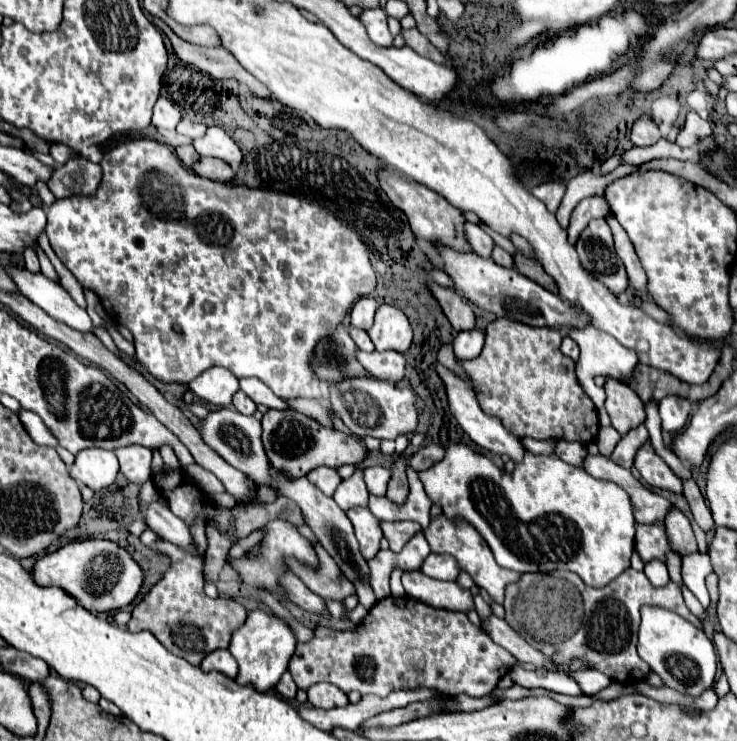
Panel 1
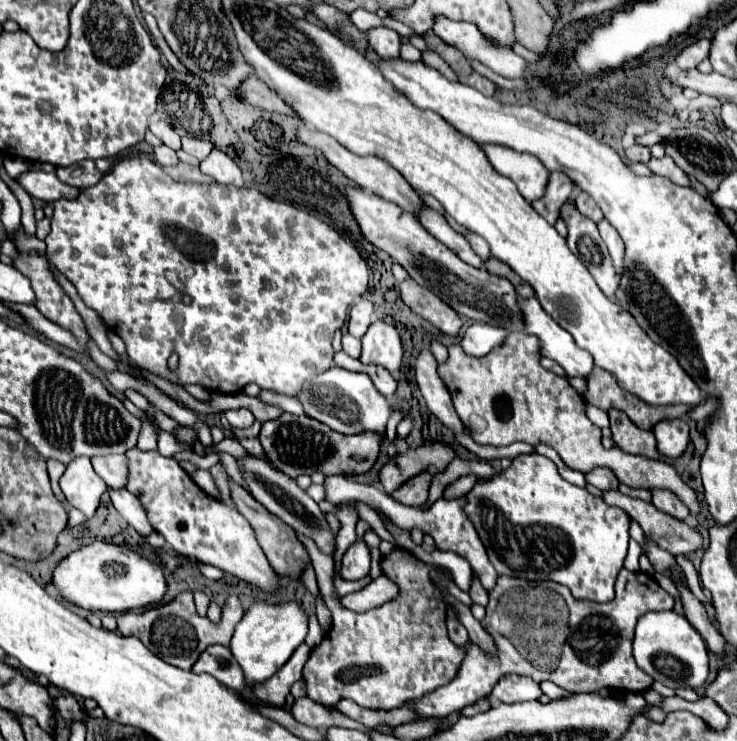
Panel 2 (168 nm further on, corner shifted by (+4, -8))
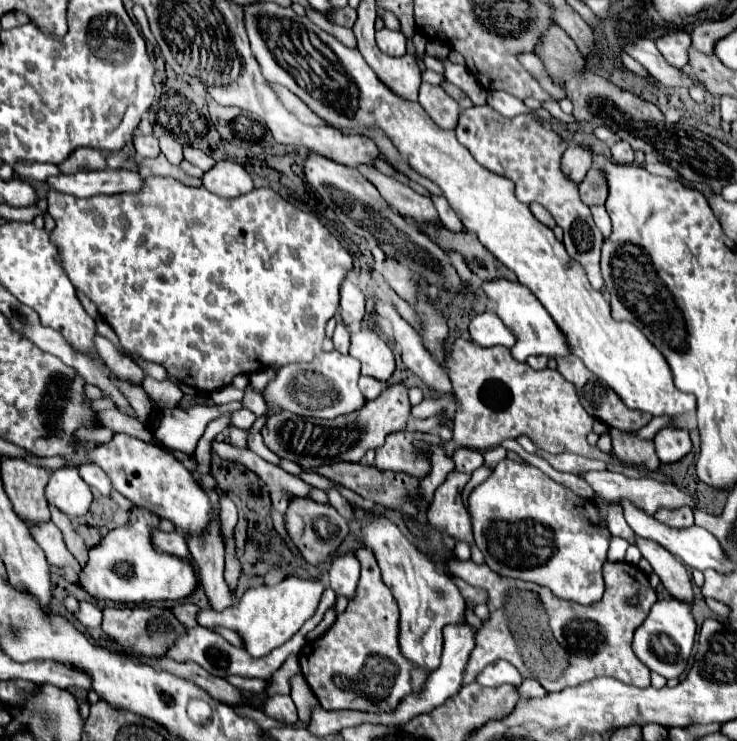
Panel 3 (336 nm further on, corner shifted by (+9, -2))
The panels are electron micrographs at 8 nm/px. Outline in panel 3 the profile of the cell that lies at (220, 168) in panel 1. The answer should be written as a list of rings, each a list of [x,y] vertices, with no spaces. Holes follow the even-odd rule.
[[[159,155],[159,157],[155,157],[155,159],[137,159],[137,163],[139,163],[139,169],[141,169],[141,171],[145,169],[145,171],[149,171],[149,173],[153,173],[153,175],[175,177],[175,179],[179,179],[179,181],[185,183],[185,185],[201,187],[201,179],[187,175],[181,167],[173,167],[173,165],[165,159],[165,155]]]

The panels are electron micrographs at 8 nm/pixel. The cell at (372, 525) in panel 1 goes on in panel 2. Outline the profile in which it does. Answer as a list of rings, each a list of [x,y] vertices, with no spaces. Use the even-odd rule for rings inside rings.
[[[360,539],[344,553],[340,577],[346,581],[356,581],[366,577],[368,571],[370,571],[370,551],[368,545]]]

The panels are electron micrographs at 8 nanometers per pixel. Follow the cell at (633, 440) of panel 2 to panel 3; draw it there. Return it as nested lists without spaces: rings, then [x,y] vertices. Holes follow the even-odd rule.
[[[609,427],[609,435],[613,441],[613,453],[627,463],[645,463],[649,469],[659,467],[659,459],[655,455],[655,443],[651,439],[639,439],[631,431],[615,431]]]

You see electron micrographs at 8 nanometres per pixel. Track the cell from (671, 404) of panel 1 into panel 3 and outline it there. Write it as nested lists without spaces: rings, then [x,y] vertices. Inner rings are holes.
[[[665,427],[655,433],[655,447],[657,447],[657,457],[663,463],[673,463],[685,457],[691,451],[691,439],[687,429],[677,429],[677,427]]]

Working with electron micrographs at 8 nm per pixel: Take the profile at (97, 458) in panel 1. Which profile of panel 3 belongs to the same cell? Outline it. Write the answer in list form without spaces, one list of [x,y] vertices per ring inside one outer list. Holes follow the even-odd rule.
[[[75,465],[53,471],[45,489],[45,497],[51,505],[59,507],[69,517],[85,515],[93,501],[91,489],[81,479],[81,475],[77,475]]]

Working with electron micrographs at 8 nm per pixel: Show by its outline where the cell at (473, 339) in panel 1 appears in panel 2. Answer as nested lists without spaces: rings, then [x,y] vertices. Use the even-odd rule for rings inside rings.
[[[474,323],[466,331],[462,339],[462,347],[468,355],[482,357],[482,355],[488,355],[492,349],[500,347],[506,337],[508,337],[508,331],[502,327],[494,327],[488,323]]]

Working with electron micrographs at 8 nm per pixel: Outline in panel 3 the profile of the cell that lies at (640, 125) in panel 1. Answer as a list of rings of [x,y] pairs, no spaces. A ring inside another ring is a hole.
[[[625,141],[615,143],[615,145],[611,147],[611,155],[613,155],[613,161],[615,161],[615,163],[621,163],[621,165],[629,165],[629,163],[633,163],[633,159],[635,159],[633,147],[629,147],[629,143],[625,143]]]

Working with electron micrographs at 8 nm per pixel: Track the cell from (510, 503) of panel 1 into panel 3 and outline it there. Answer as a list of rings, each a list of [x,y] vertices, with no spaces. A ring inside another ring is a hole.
[[[503,459],[487,481],[469,493],[469,513],[475,543],[485,555],[485,563],[495,573],[549,587],[557,597],[583,605],[597,603],[603,597],[603,565],[607,561],[611,533],[607,521],[601,519],[597,505],[589,499],[583,499],[569,487],[553,481],[531,463]]]

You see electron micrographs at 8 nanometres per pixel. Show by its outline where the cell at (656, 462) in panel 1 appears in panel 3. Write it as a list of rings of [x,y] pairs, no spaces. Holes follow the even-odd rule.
[[[679,507],[677,511],[657,511],[655,517],[665,525],[677,527],[677,529],[693,525],[693,511],[689,511],[689,507]]]

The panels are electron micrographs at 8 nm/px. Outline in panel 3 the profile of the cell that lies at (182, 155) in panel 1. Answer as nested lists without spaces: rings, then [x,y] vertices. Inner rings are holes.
[[[153,135],[135,137],[133,143],[135,143],[135,149],[137,149],[137,153],[139,153],[141,157],[157,157],[157,155],[161,155],[159,141],[157,141],[157,137],[153,137]]]

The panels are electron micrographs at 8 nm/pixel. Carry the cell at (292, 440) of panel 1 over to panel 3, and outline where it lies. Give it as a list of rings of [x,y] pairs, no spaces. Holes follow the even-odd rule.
[[[393,385],[387,387],[377,399],[367,401],[363,409],[335,417],[331,421],[327,419],[311,419],[311,417],[299,417],[289,415],[289,411],[279,411],[277,415],[271,415],[267,423],[261,429],[265,445],[277,453],[281,459],[295,461],[301,467],[321,467],[329,463],[359,463],[369,449],[381,447],[385,443],[385,437],[389,433],[401,431],[407,425],[409,419],[409,399],[407,399],[407,387]]]

